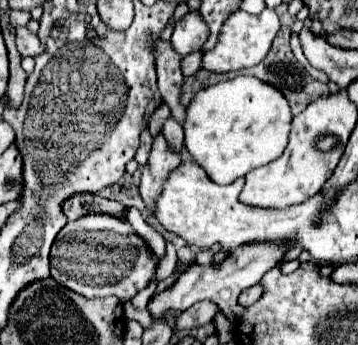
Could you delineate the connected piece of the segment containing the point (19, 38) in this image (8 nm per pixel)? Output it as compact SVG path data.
M16 28L16 46L18 46L18 52L22 56L32 56L34 58L34 56L44 52L44 46L38 40L38 36L28 32L28 28Z

